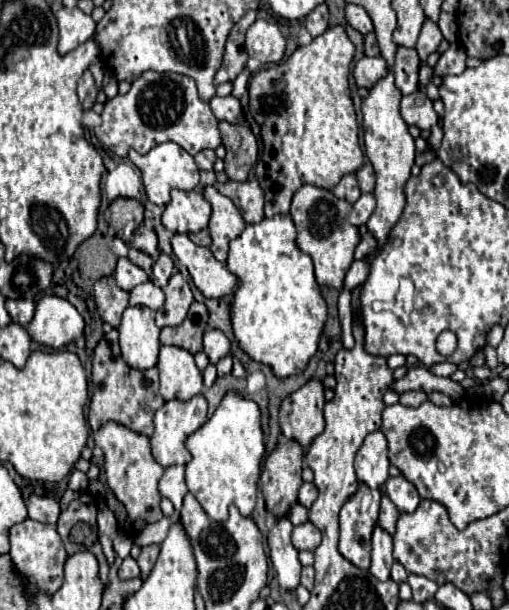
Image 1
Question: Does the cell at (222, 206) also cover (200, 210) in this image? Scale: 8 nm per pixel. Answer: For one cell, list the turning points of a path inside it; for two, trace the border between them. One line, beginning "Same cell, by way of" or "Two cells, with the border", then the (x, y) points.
Two cells, with the border (202, 191), (203, 198), (205, 198), (205, 200), (211, 205), (212, 208), (210, 220), (208, 223), (208, 229)

